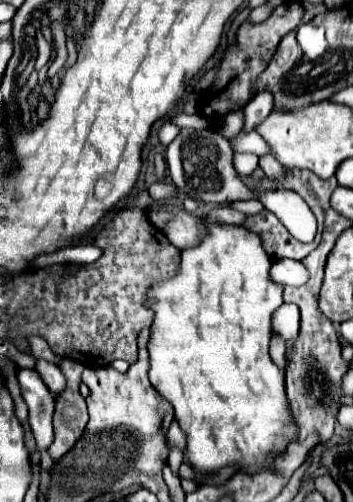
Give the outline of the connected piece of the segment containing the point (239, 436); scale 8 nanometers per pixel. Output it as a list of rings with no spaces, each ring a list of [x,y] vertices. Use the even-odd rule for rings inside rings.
[[[208,216],[202,218],[204,224],[204,234],[200,238],[200,244],[192,246],[192,248],[182,248],[180,250],[180,262],[178,262],[178,270],[174,276],[164,278],[164,280],[154,280],[148,286],[146,292],[146,306],[154,312],[154,320],[150,326],[150,342],[148,342],[148,354],[150,354],[150,382],[152,386],[156,386],[156,390],[172,402],[174,412],[176,412],[176,420],[180,424],[180,428],[186,432],[188,436],[188,460],[194,468],[204,470],[204,472],[212,472],[218,470],[222,466],[228,464],[240,464],[242,470],[258,470],[258,468],[268,468],[272,464],[270,452],[280,450],[286,446],[288,440],[296,438],[296,426],[292,424],[292,416],[288,412],[288,404],[286,404],[286,392],[284,392],[284,372],[272,362],[270,354],[268,354],[268,342],[270,342],[270,318],[272,312],[282,304],[282,284],[274,282],[270,278],[270,256],[266,254],[264,246],[262,246],[262,238],[256,232],[250,232],[244,226],[230,226],[230,224],[218,224],[212,222]]]

